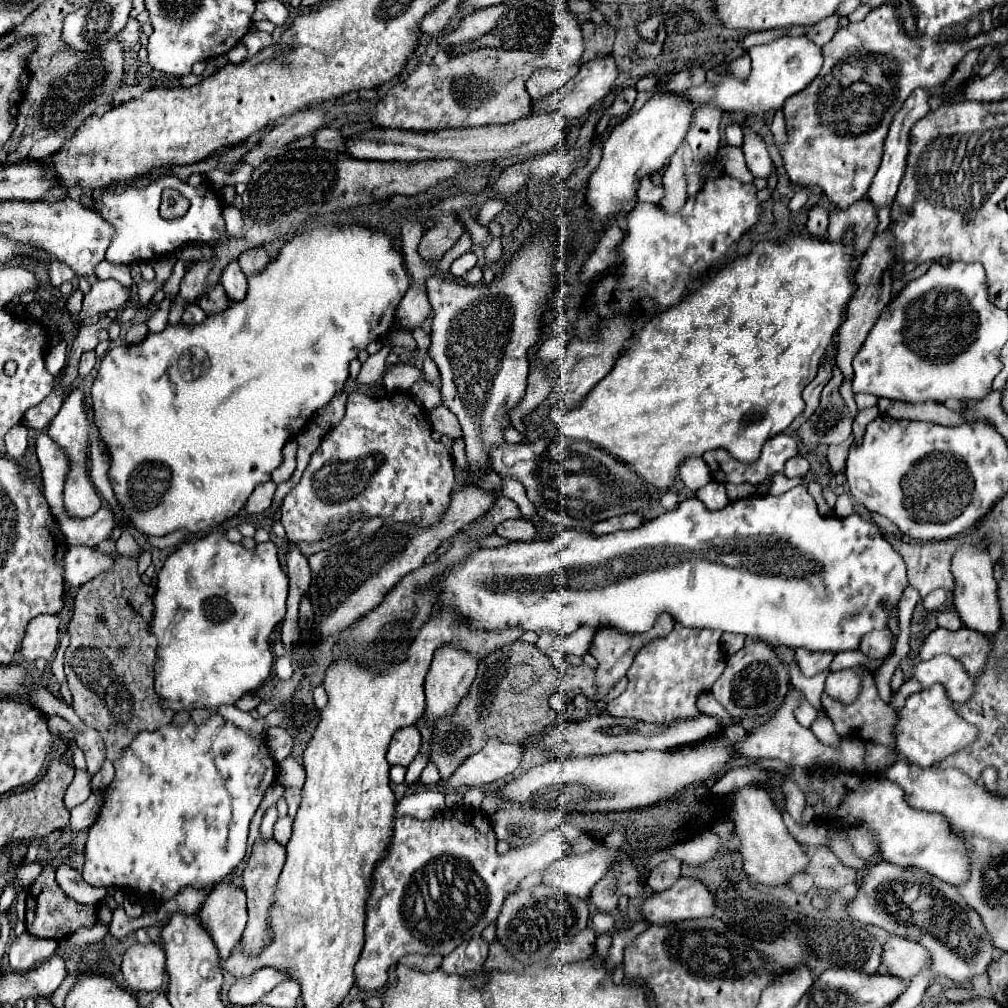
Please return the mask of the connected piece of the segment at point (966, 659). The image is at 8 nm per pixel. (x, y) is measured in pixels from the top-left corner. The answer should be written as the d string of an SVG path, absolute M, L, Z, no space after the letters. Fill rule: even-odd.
M938 627L930 631L920 649L920 659L932 659L936 655L950 655L962 663L966 673L980 675L982 667L988 659L988 639L972 629L958 629L950 631L944 627Z

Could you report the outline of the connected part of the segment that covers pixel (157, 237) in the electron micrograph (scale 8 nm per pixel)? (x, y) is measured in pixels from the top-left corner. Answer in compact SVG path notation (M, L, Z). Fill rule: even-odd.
M162 177L148 187L134 187L126 185L122 193L104 193L102 197L96 197L94 203L84 203L88 207L94 207L106 221L110 221L116 227L114 239L106 251L106 259L110 263L118 265L132 265L140 261L150 261L158 255L166 255L176 251L184 243L210 243L216 235L216 231L224 229L224 217L222 217L222 203L214 191L210 191L204 183L198 187L192 187L188 183L182 183L178 177ZM164 189L176 189L182 197L190 201L190 207L184 217L166 221L160 217L160 197Z

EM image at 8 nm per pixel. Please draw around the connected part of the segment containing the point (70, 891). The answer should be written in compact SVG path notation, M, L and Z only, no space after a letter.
M60 865L56 871L56 879L58 879L60 887L64 889L64 893L80 903L92 903L92 905L96 903L98 905L110 893L116 891L116 887L90 887L90 885L86 885L80 871L72 869L70 865Z

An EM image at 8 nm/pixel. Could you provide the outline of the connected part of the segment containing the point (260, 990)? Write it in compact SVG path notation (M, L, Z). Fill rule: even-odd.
M264 967L258 969L256 973L238 979L230 991L228 997L234 1005L242 1007L242 1005L254 1005L258 1003L266 993L270 993L270 989L274 989L276 985L280 985L282 981L288 981L290 975L286 971L274 969L274 967Z

